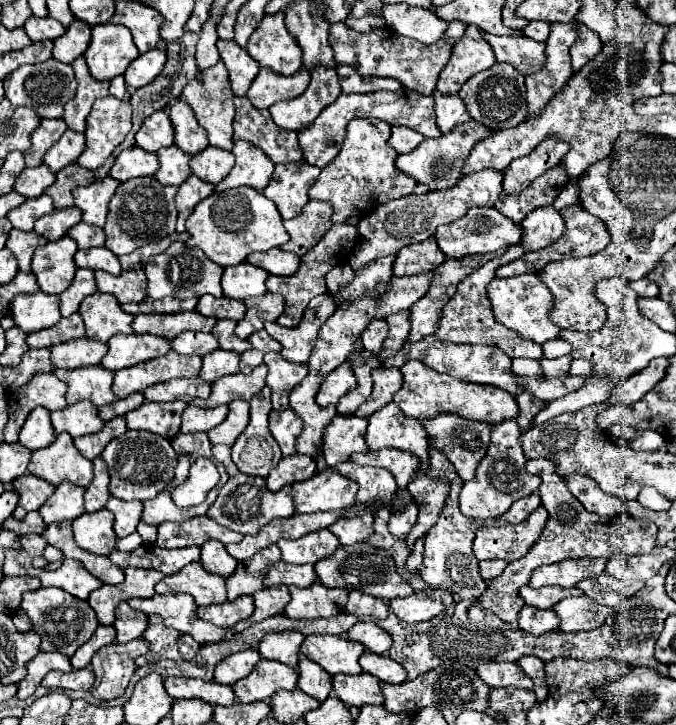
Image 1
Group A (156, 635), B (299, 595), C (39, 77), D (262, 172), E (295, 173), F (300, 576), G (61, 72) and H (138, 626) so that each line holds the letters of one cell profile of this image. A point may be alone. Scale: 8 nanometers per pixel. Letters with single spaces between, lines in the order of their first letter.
A
B
C G
D
E
F
H

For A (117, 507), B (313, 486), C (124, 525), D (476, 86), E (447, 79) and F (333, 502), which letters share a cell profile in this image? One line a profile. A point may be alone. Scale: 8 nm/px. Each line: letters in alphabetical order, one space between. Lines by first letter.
A C
B F
D
E

